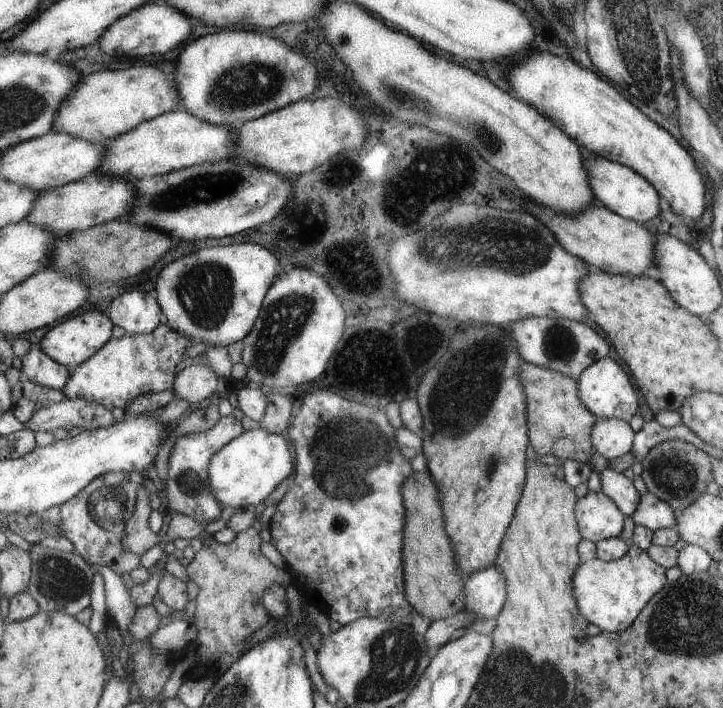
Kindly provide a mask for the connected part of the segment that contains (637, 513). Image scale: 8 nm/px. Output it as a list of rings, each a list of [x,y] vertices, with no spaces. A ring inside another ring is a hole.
[[[652,492],[640,495],[631,520],[635,525],[648,528],[651,532],[662,528],[675,528],[676,514],[668,503],[658,499]]]

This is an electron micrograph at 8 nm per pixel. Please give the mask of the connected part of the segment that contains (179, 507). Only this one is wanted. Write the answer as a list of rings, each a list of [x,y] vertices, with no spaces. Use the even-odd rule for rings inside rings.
[[[228,415],[220,419],[207,430],[187,433],[177,437],[174,445],[169,450],[167,465],[167,480],[165,491],[160,496],[167,499],[167,512],[179,513],[199,523],[208,523],[219,516],[219,502],[213,498],[210,490],[208,462],[217,450],[235,437],[245,432],[241,427],[241,421]]]

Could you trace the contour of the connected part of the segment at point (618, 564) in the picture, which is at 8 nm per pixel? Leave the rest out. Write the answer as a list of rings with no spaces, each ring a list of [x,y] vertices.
[[[635,545],[614,561],[602,561],[596,556],[579,564],[572,575],[573,598],[576,599],[577,608],[588,624],[607,633],[628,629],[647,603],[666,586],[665,570]]]

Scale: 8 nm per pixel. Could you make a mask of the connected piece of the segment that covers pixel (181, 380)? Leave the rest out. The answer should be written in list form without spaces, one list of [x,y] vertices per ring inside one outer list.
[[[192,364],[177,372],[171,389],[175,398],[193,404],[215,397],[222,389],[222,381],[209,366]]]

